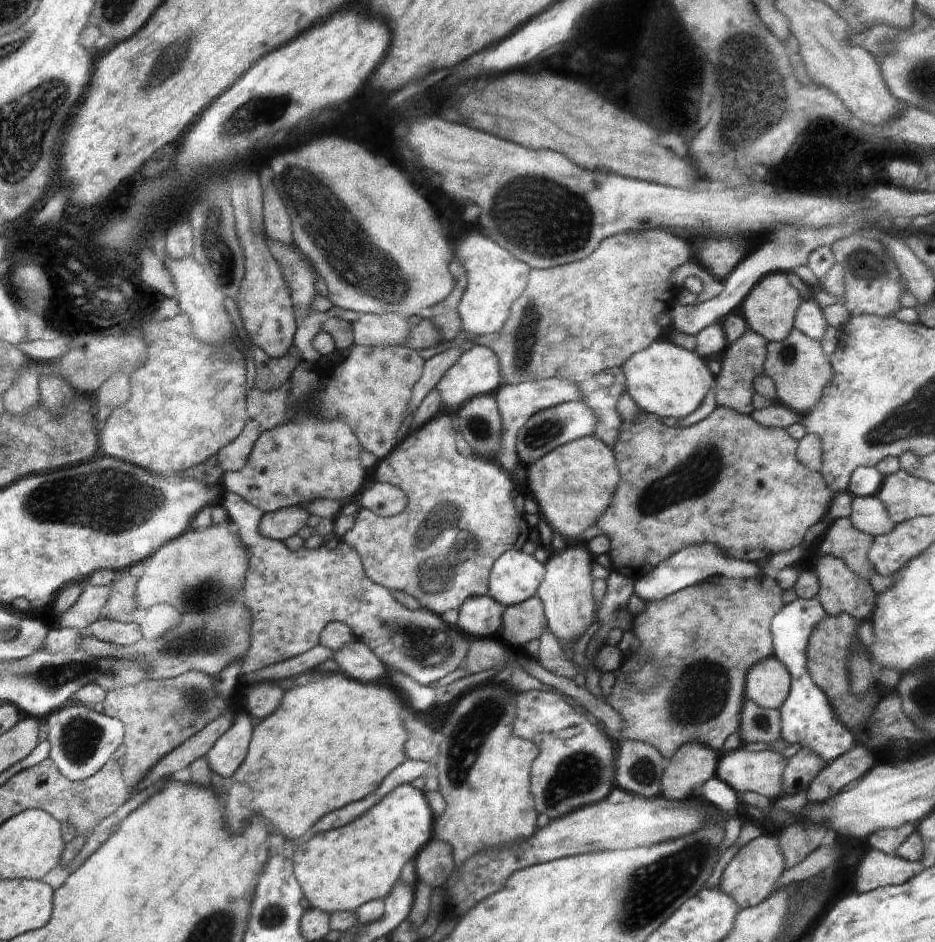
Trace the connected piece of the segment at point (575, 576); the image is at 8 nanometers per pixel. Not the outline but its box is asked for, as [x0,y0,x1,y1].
[538,543,596,646]

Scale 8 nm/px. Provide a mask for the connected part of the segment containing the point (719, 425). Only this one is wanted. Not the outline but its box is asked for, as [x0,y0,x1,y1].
[598,406,832,581]

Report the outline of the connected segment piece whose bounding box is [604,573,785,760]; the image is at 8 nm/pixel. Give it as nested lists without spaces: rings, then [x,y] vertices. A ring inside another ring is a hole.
[[[761,573],[752,578],[718,577],[683,588],[664,599],[644,601],[644,610],[632,616],[632,631],[641,639],[646,658],[652,658],[658,664],[662,678],[659,673],[654,688],[640,694],[630,690],[624,676],[616,675],[612,694],[604,699],[624,718],[621,740],[638,740],[650,744],[666,760],[670,760],[690,742],[702,742],[704,747],[724,752],[726,742],[730,742],[730,738],[734,738],[734,734],[738,734],[741,729],[745,704],[751,701],[745,693],[750,670],[765,658],[776,656],[772,621],[785,606],[782,591],[776,579]],[[670,652],[690,652],[692,656],[672,658]]]

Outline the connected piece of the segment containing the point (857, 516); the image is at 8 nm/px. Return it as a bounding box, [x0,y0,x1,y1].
[849,495,896,536]

